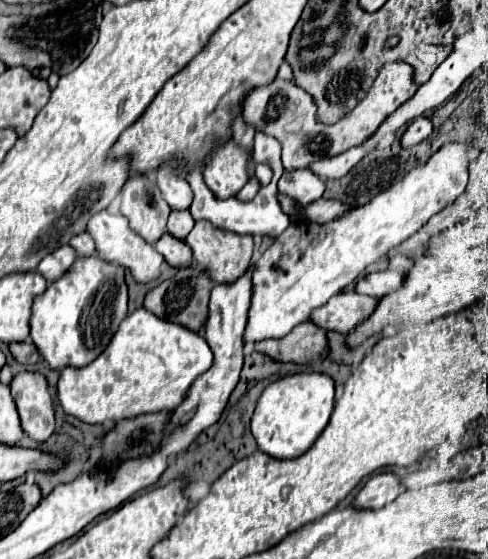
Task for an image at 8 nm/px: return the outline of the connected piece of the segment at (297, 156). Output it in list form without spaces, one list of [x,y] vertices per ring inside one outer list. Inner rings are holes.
[[[386,63],[380,71],[378,77],[374,79],[370,91],[366,93],[368,97],[364,97],[354,111],[350,111],[350,127],[332,127],[332,125],[322,125],[316,119],[316,105],[312,101],[312,97],[296,87],[294,83],[286,83],[280,79],[274,79],[270,85],[254,89],[252,93],[246,95],[244,99],[244,121],[242,117],[232,125],[234,131],[234,143],[242,149],[246,149],[248,153],[252,153],[254,149],[254,131],[262,131],[270,137],[276,137],[282,143],[282,165],[286,171],[292,169],[304,169],[306,165],[324,159],[324,157],[334,157],[340,155],[356,145],[362,145],[368,137],[372,137],[372,133],[376,133],[376,129],[380,127],[380,123],[384,123],[384,119],[388,115],[392,115],[400,105],[404,105],[404,101],[412,99],[412,93],[416,93],[420,85],[414,81],[414,69],[408,63]]]

